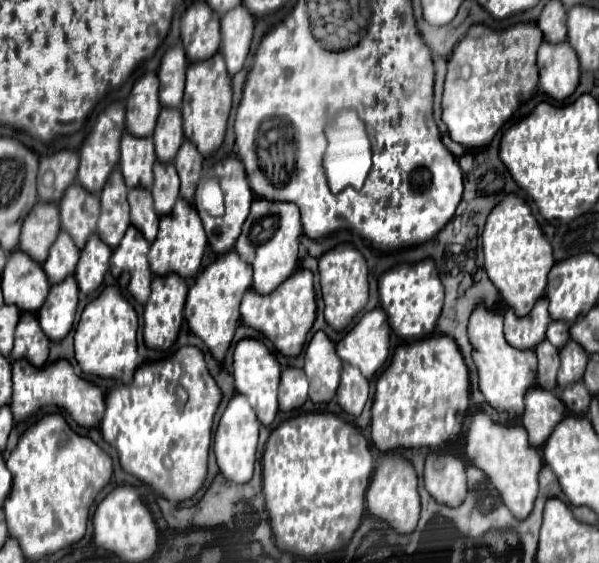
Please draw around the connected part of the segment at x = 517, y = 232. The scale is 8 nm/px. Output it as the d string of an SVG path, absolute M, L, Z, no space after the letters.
M509 194L493 212L487 216L487 224L483 230L483 254L485 254L485 270L499 290L501 298L517 312L517 316L527 316L537 298L545 294L547 274L553 266L551 244L541 232L531 208L523 198Z

